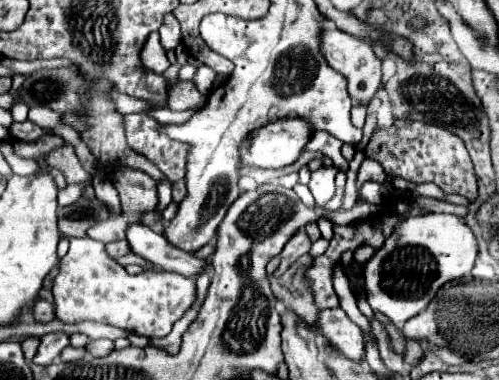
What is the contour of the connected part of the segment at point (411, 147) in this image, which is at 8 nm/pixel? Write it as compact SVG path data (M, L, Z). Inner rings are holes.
M397 119L389 129L377 129L373 133L365 155L379 161L387 175L403 177L411 183L435 183L445 193L457 193L469 201L477 199L477 177L463 141L433 123Z

